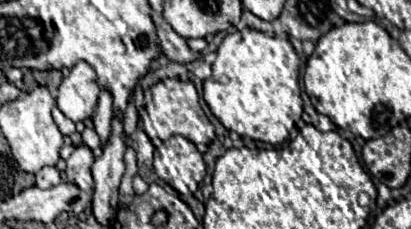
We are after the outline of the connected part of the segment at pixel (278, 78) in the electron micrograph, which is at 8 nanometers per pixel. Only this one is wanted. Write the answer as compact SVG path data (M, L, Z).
M236 31L234 35L228 35L220 43L218 59L212 65L212 77L204 81L204 101L228 131L234 131L240 137L250 137L254 141L280 145L288 139L290 131L294 129L296 121L301 119L303 113L301 86L298 81L301 63L288 39L278 39L268 35L266 37L260 35L260 37L264 41L258 41L254 33L254 43L252 43L250 37Z

